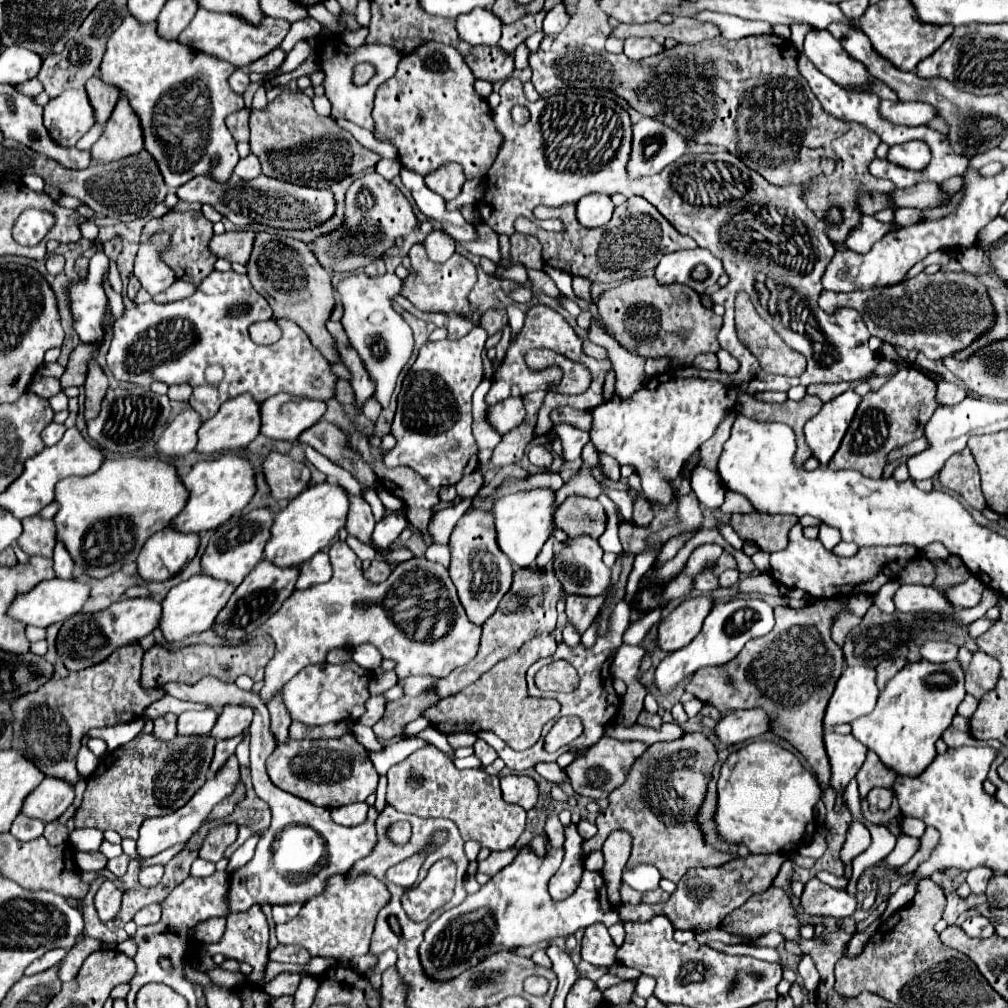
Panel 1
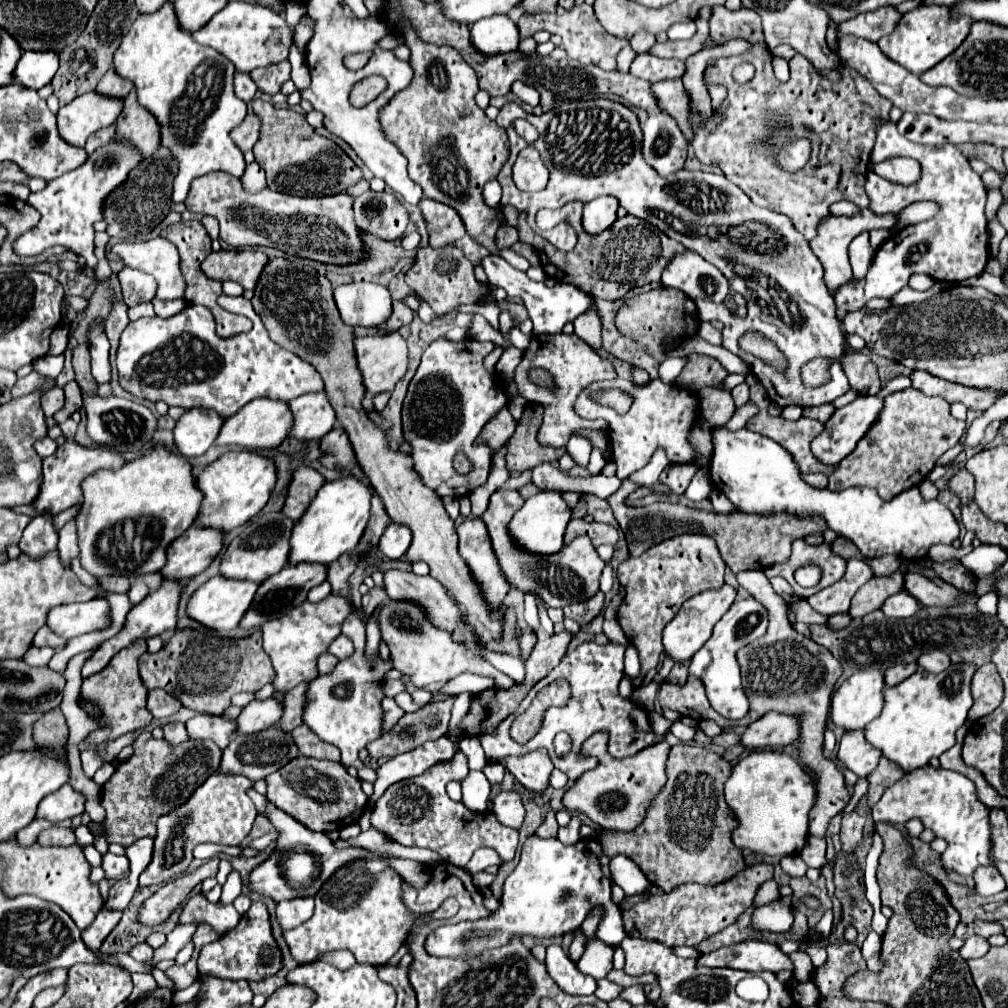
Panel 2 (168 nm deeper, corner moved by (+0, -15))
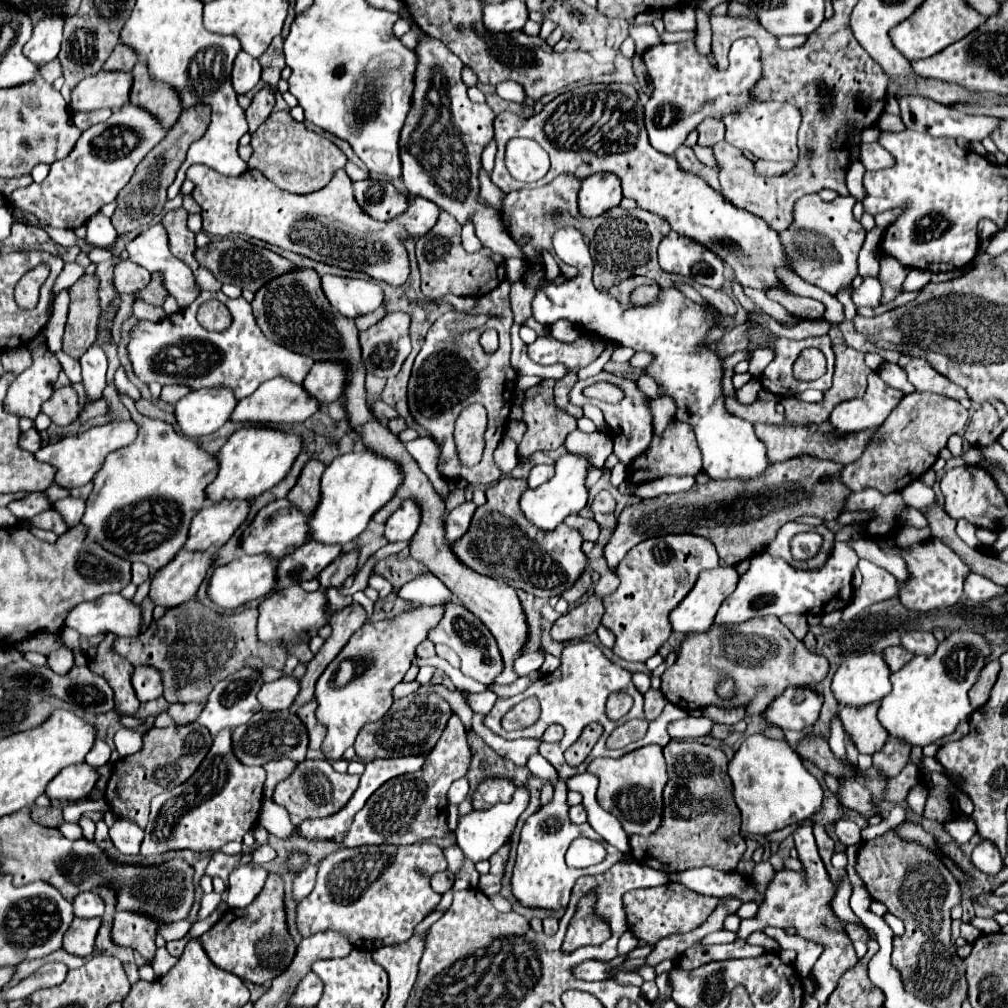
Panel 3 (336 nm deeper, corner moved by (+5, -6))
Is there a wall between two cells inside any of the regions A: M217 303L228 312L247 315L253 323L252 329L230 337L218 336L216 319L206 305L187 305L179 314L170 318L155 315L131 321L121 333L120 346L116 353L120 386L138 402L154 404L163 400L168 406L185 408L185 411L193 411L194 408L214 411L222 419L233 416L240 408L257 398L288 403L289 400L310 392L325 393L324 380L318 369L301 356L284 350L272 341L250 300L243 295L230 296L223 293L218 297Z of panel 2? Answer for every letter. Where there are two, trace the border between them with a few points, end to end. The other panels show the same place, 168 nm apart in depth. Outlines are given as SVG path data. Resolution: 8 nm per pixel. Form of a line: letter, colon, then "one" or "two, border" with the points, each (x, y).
A: one

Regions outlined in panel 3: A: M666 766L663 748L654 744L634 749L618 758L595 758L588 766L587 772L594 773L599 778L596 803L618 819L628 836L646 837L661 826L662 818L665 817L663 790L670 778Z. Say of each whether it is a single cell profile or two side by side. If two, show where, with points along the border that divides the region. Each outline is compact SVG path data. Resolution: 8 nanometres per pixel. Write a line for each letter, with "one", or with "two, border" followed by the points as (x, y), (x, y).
A: one

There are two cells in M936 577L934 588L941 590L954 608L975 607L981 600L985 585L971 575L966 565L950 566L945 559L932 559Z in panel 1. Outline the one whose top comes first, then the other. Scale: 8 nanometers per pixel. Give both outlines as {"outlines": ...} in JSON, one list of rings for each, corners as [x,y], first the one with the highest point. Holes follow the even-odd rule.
{"outlines":[[[[932,559],[931,563],[933,563],[936,571],[933,586],[941,590],[941,592],[953,588],[953,585],[962,584],[963,581],[966,581],[971,576],[971,573],[964,564],[954,568],[945,559]]],[[[971,575],[962,584],[953,585],[953,588],[949,588],[943,593],[954,608],[970,608],[979,603],[984,589],[985,585],[982,584],[982,581]]]]}

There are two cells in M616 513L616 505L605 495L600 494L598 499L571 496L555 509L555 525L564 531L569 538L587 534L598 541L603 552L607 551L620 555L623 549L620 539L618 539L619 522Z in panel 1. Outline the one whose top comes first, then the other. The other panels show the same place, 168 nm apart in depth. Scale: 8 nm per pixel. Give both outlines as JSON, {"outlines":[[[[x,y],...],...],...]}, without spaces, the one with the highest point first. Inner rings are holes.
{"outlines":[[[[602,494],[598,496],[597,500],[603,505],[603,509],[607,516],[606,530],[604,530],[604,533],[602,533],[602,536],[600,536],[597,541],[600,544],[600,547],[602,547],[603,552],[607,551],[615,553],[616,555],[620,555],[623,549],[620,539],[618,539],[619,522],[616,517],[616,505],[611,501],[610,498]]],[[[568,497],[555,509],[555,525],[569,538],[587,534],[599,539],[606,530],[607,516],[597,499]]]]}

